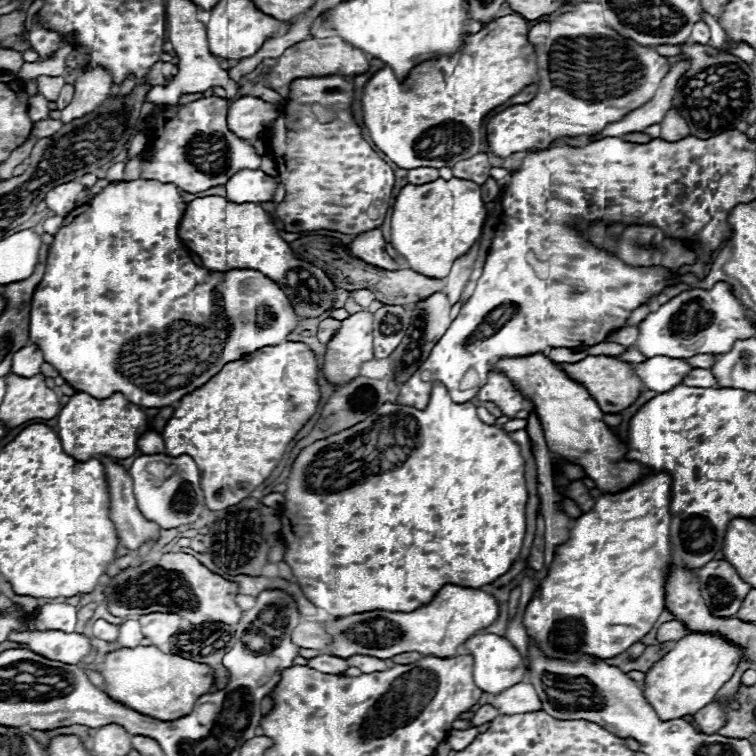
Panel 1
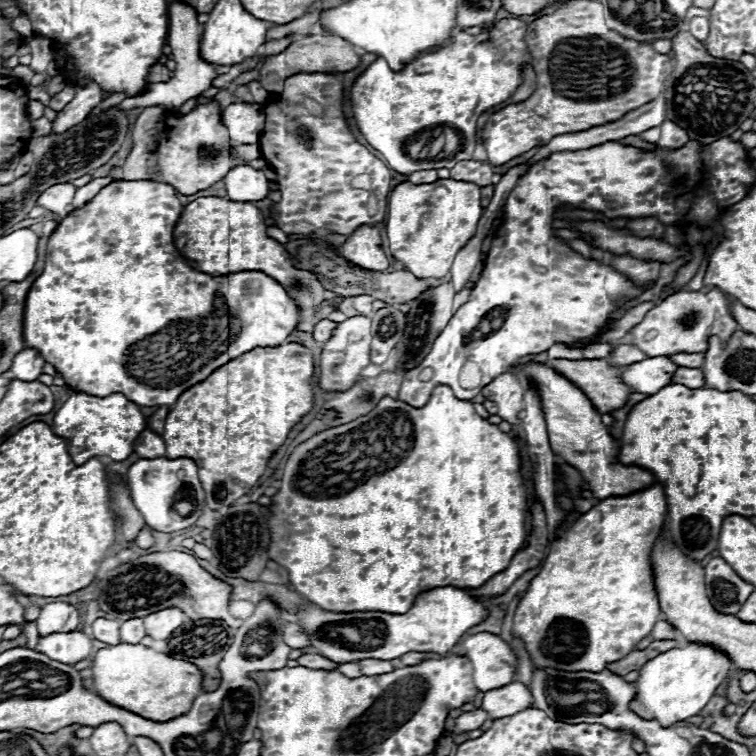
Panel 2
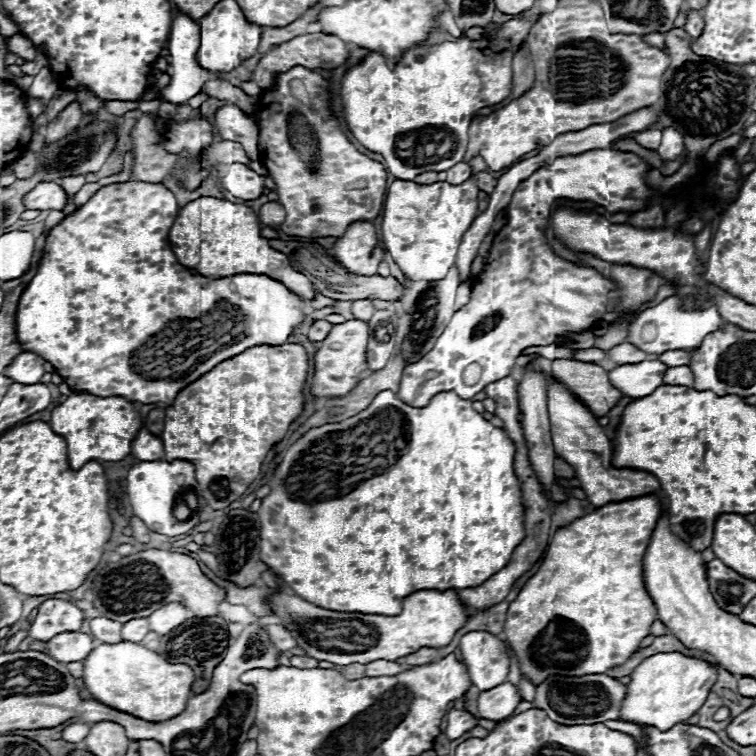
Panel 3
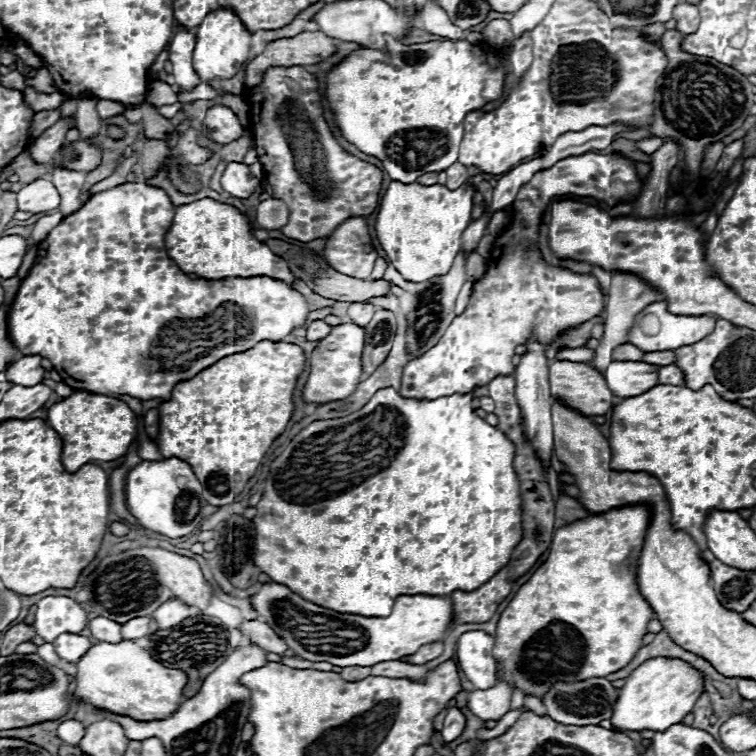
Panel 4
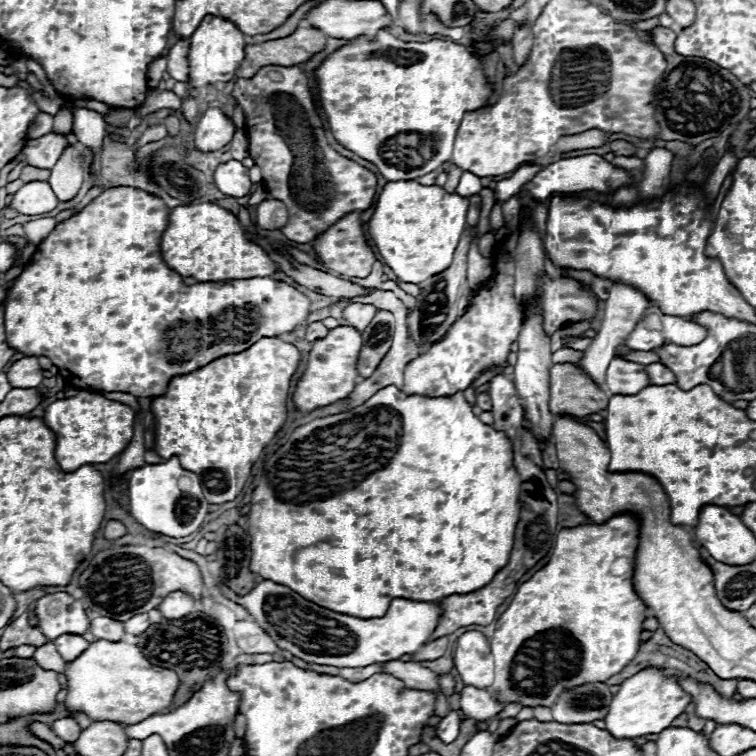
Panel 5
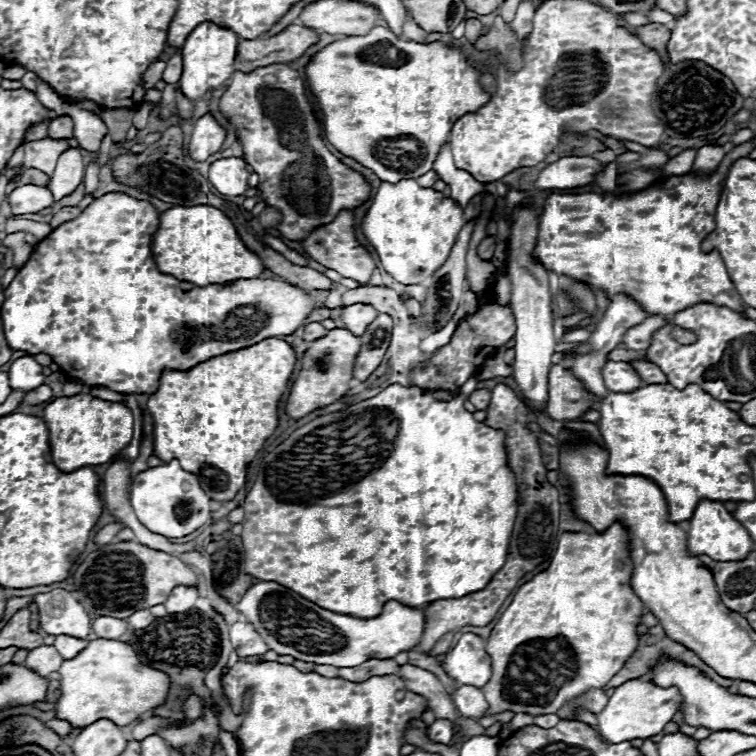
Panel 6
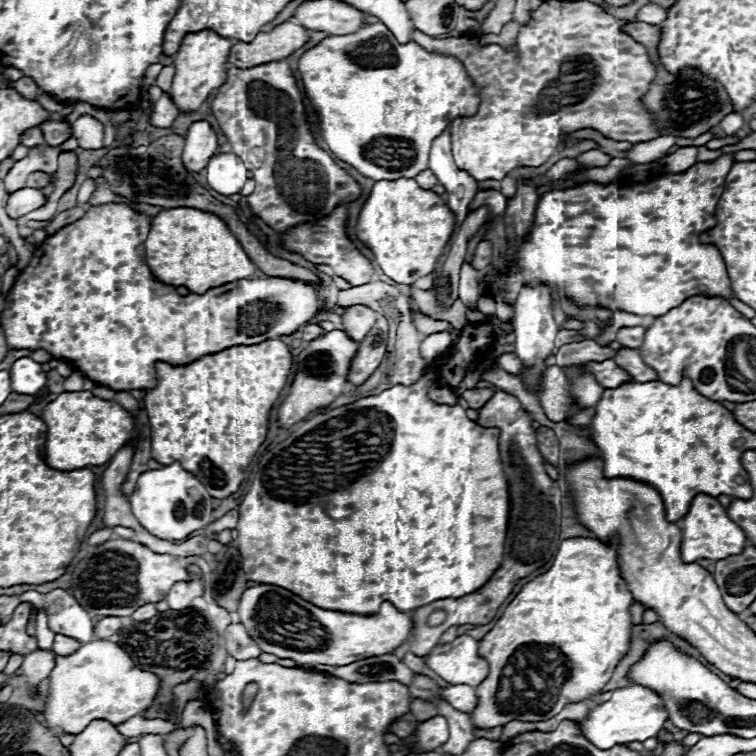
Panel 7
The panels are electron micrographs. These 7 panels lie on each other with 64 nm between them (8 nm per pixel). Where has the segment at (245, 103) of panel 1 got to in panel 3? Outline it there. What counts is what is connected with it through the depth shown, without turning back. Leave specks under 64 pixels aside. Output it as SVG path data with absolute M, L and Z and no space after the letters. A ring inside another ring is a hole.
M226 104L214 114L214 124L220 128L222 140L240 142L252 160L258 160L258 122L254 114L244 114L238 106Z

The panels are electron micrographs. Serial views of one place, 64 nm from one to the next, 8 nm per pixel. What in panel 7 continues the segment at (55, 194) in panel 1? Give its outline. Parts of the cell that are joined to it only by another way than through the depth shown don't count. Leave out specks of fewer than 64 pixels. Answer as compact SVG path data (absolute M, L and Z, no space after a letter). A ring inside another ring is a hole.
M20 188L14 194L8 196L6 202L6 214L10 218L20 218L32 210L38 210L40 206L44 206L48 202L48 198L44 196L42 190L38 188Z

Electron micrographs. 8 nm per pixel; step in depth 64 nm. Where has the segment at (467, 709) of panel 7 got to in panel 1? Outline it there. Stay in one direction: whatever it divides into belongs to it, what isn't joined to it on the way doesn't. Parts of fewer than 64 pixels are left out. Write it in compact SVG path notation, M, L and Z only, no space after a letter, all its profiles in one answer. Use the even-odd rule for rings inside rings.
M520 682L508 688L508 692L490 696L490 704L496 706L500 714L526 714L526 712L542 710L542 702L534 686L528 682Z

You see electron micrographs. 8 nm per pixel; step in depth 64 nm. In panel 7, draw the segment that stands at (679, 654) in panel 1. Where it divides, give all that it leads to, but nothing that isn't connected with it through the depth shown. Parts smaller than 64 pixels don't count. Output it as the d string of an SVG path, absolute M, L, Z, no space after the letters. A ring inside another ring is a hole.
M628 684L624 688L616 688L612 692L612 698L596 708L590 708L590 716L584 722L578 722L584 728L584 736L588 736L588 740L592 740L592 744L596 744L596 748L612 748L614 744L626 744L626 742L634 742L634 740L648 740L648 738L656 738L658 732L662 730L664 722L666 722L668 714L662 708L662 698L640 684Z

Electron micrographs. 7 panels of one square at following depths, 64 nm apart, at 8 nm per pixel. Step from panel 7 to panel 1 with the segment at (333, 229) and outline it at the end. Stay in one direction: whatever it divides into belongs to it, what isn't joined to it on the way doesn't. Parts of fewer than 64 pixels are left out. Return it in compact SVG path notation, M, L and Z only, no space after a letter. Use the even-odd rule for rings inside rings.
M370 230L370 232L362 232L360 236L354 238L352 244L348 244L350 252L354 256L358 256L360 260L374 264L376 268L382 270L398 270L398 262L394 262L388 252L386 252L386 240L382 236L382 230Z

